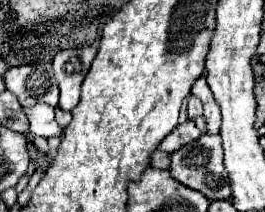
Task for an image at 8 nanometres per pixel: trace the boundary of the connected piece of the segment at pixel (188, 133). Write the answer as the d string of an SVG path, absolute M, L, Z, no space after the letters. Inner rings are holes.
M188 119L186 123L178 125L178 127L158 145L158 149L166 151L166 153L174 153L174 151L178 151L178 147L188 145L188 143L196 141L198 137L200 137L200 129L194 125L194 121Z

